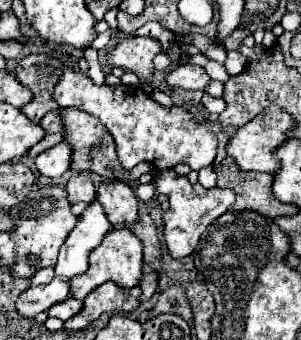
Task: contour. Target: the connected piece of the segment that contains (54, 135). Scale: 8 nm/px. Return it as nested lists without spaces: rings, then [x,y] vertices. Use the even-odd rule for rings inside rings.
[[[59,111],[47,113],[47,115],[39,121],[39,125],[41,125],[41,129],[45,129],[45,137],[43,137],[33,149],[29,149],[29,153],[27,153],[27,159],[29,159],[29,161],[33,161],[33,159],[35,159],[39,153],[43,153],[45,149],[49,149],[49,147],[61,143],[61,139],[63,139],[63,125],[61,125],[61,119],[59,119]]]

